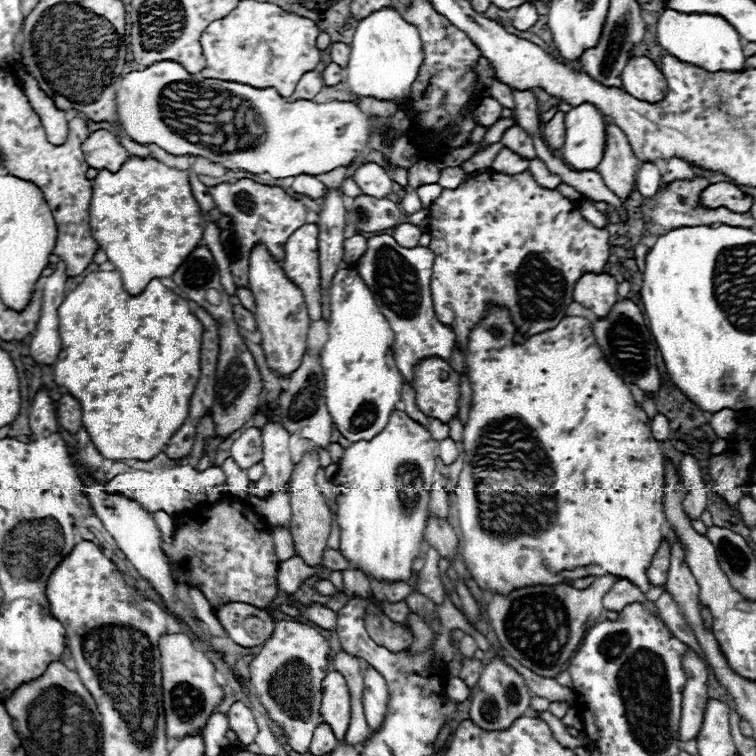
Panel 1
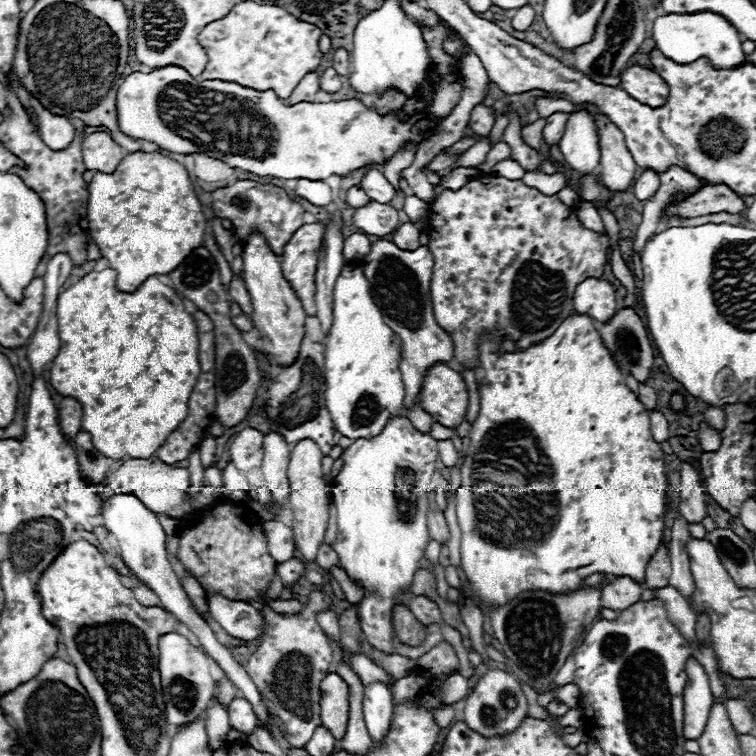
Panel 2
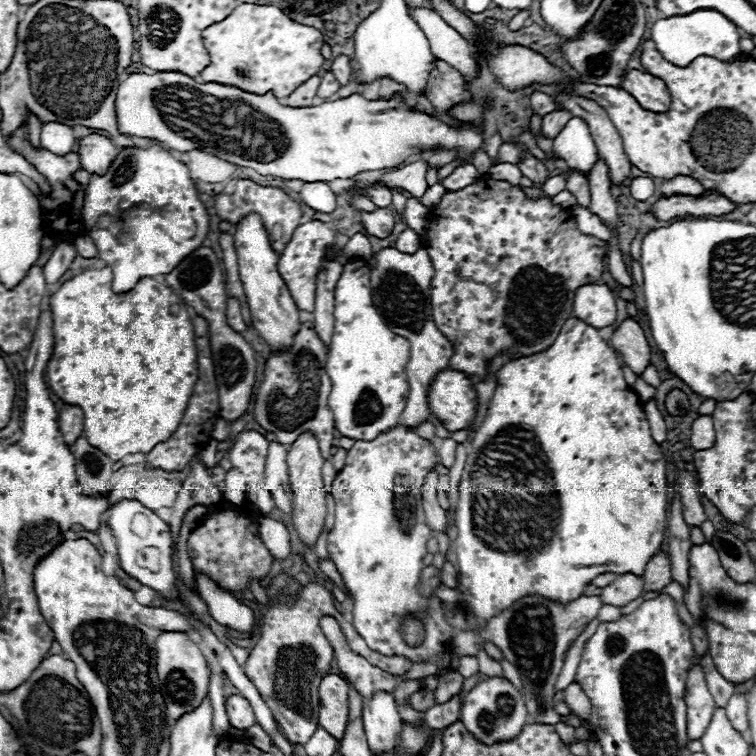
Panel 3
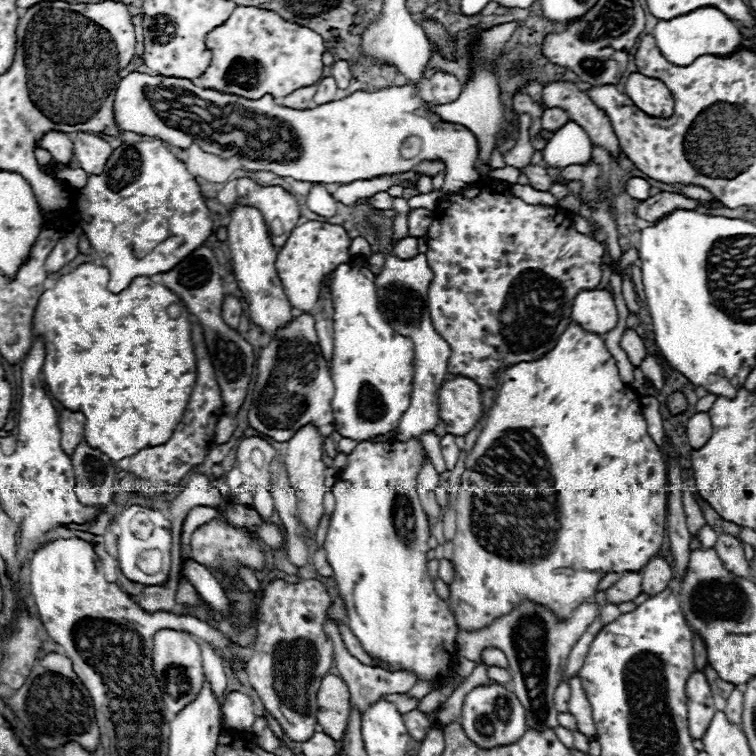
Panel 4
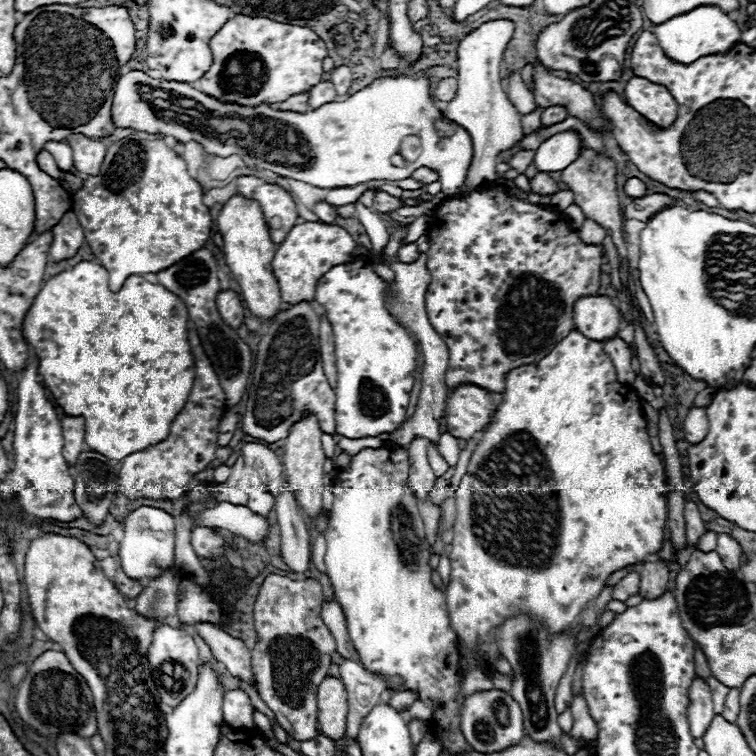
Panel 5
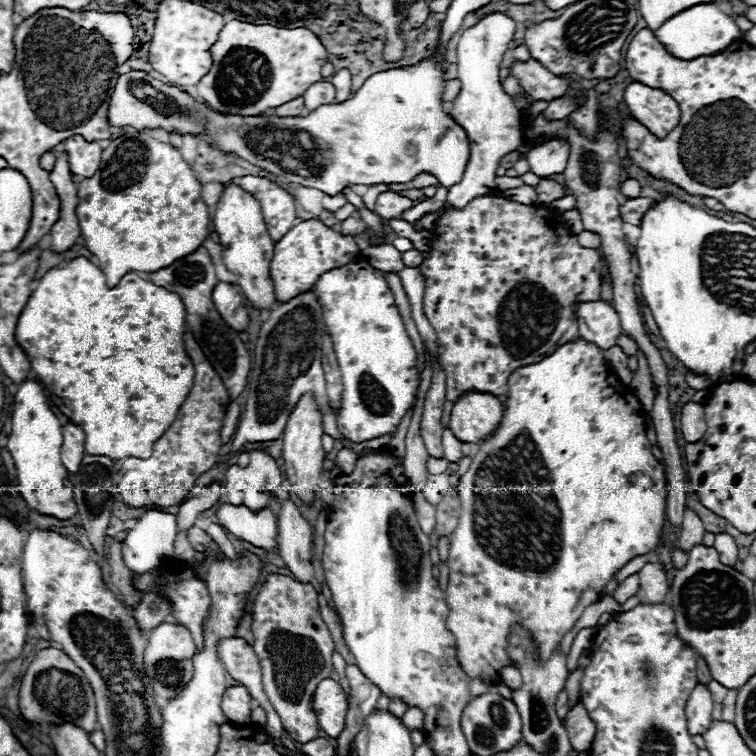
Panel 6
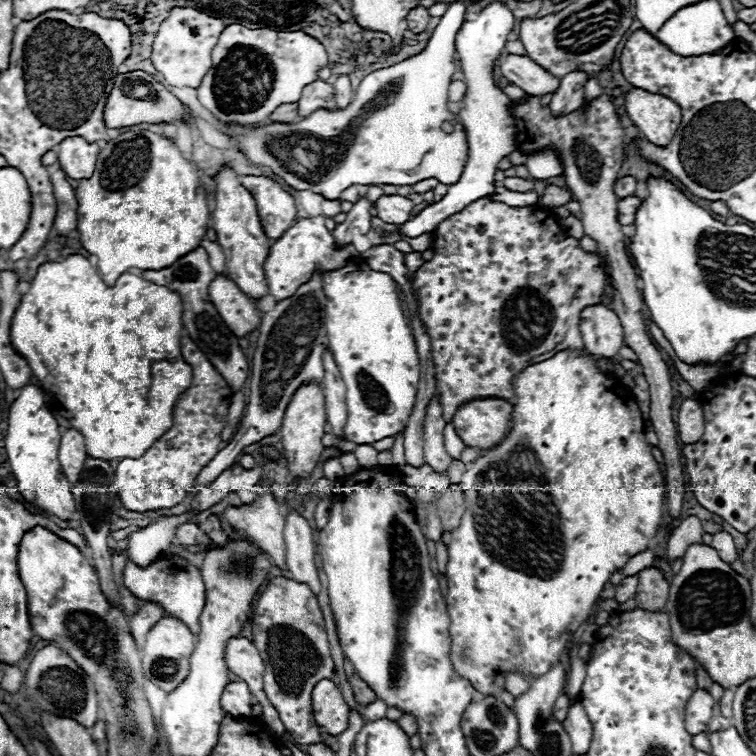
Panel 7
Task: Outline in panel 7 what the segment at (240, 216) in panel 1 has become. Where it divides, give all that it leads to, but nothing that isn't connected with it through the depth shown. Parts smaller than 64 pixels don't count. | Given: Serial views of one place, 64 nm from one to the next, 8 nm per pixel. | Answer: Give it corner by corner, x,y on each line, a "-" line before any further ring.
240,176
238,182
252,192
266,236
280,238
280,234
296,220
294,198
282,190
278,182
266,176

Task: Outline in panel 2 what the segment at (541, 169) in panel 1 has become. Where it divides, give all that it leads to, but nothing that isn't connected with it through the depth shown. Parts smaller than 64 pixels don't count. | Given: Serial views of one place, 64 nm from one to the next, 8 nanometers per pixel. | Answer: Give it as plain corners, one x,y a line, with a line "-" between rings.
542,170
526,172
522,180
524,180
528,186
534,186
534,188
538,188
540,192
550,196
558,193
560,188
566,186
566,178
564,178
563,173
544,174

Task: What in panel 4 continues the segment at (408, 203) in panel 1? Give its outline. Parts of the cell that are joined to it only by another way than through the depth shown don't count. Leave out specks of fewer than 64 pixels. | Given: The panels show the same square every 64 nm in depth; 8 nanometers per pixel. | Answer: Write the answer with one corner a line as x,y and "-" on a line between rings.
412,208
410,212
412,212
412,214
408,214
410,234
416,236
416,238
420,238
420,236
426,234
426,230
428,230
428,226
430,226
430,222
432,222
432,216
426,214
426,212
430,212
430,210
426,210
426,208

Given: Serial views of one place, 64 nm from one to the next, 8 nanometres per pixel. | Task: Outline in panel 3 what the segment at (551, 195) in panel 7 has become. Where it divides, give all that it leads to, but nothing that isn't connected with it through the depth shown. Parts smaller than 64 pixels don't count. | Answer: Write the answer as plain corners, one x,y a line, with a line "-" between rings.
526,152
518,166
520,166
522,174
528,176
530,180
534,180
534,182
544,182
544,180
548,178
548,170
546,170
546,166
542,164
542,160
534,158
532,152

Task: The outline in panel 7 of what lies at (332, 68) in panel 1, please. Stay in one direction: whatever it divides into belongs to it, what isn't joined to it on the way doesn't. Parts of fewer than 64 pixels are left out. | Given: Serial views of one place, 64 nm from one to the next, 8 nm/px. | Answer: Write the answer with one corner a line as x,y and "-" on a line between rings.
316,80
312,84
308,84
298,100
298,112
300,116
308,116
318,108
336,108
334,102
334,88
328,82

